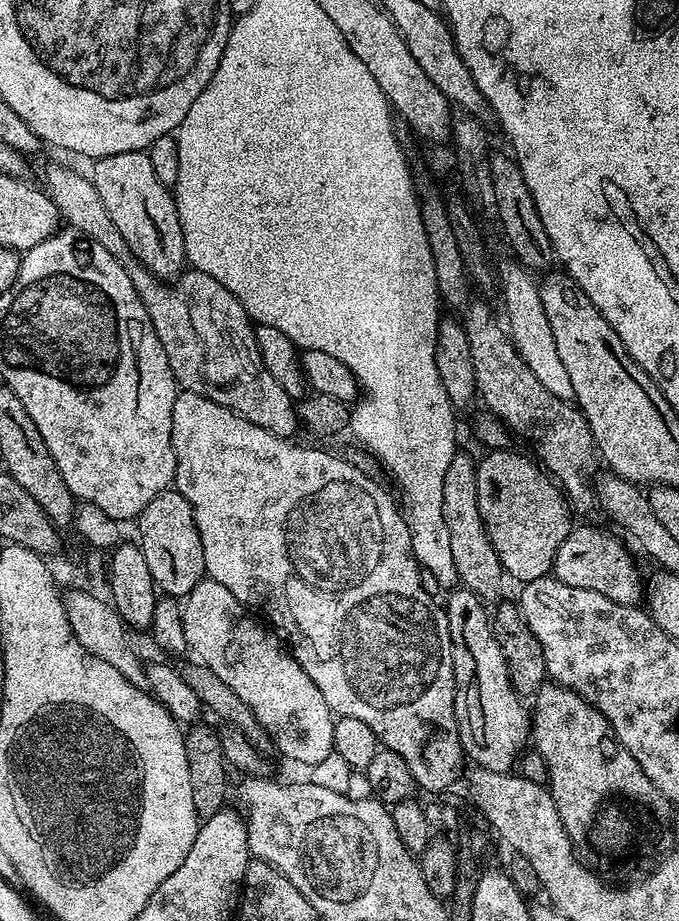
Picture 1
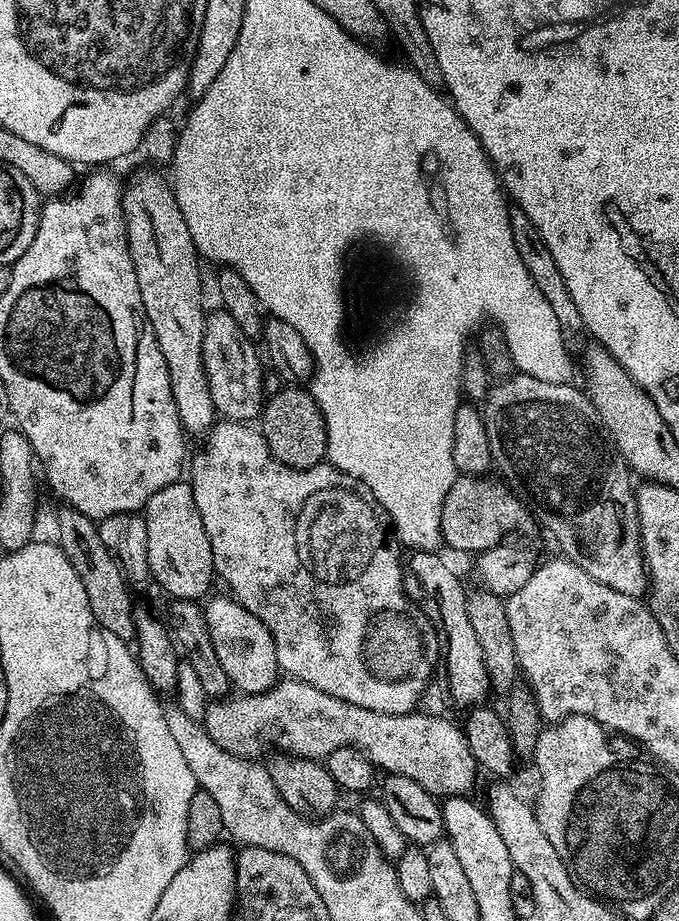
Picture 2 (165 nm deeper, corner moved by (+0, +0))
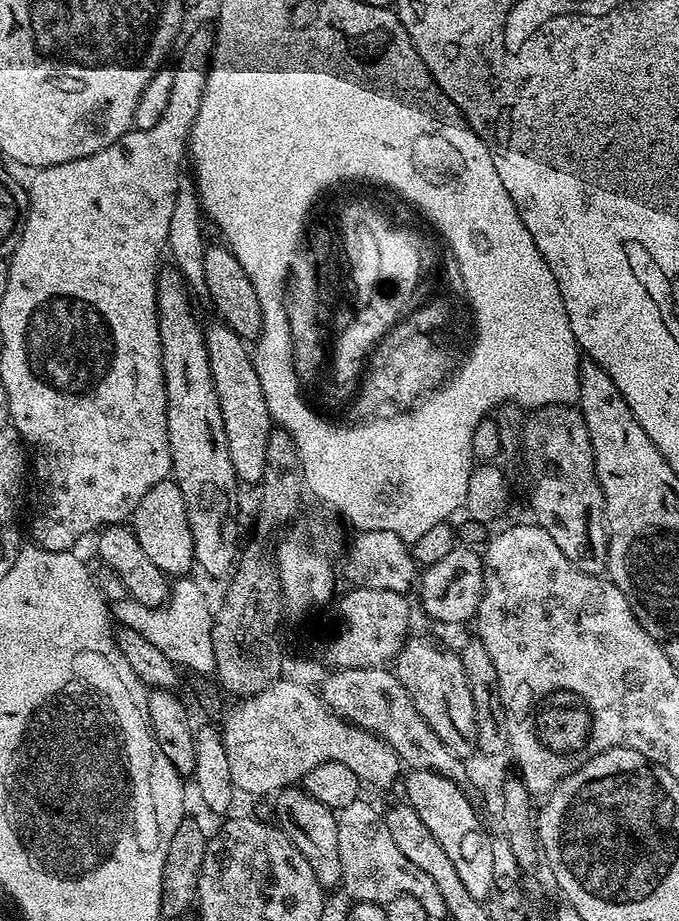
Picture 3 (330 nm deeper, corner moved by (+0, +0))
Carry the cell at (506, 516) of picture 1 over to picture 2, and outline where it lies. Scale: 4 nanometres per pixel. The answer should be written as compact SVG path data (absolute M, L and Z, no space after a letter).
M457 475L442 502L440 538L456 552L479 554L495 544L505 543L511 532L524 528L530 512L523 500L503 483L495 484L484 476Z

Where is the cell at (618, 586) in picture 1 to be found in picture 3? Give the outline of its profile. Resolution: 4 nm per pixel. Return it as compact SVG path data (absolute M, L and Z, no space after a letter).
M454 546L446 558L427 565L419 573L420 604L432 620L440 624L464 624L475 621L476 611L484 597L484 561L472 548Z

